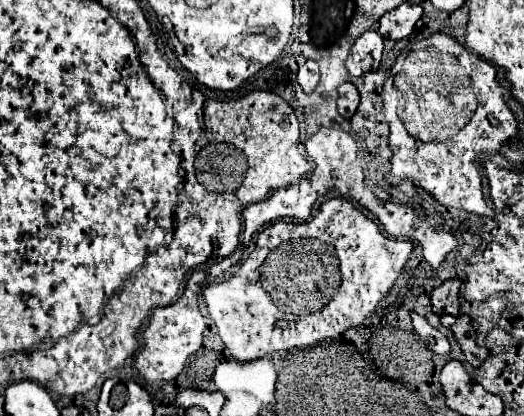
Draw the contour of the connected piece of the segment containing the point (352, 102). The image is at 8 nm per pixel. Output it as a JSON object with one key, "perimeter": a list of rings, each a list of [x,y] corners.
{"perimeter":[[[350,81],[342,83],[338,87],[338,93],[340,93],[340,97],[338,97],[338,111],[340,111],[340,115],[344,119],[350,119],[354,115],[356,107],[358,107],[358,103],[360,103],[360,93]]]}

